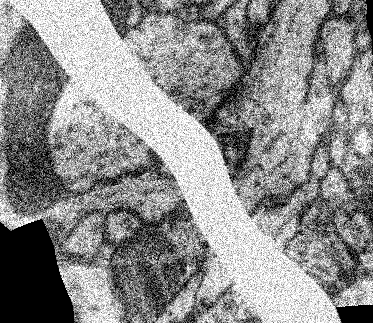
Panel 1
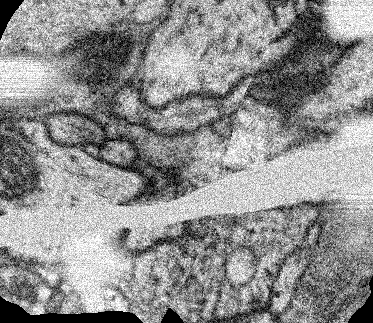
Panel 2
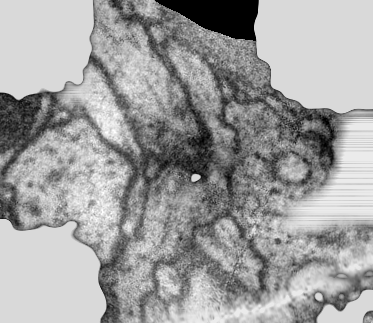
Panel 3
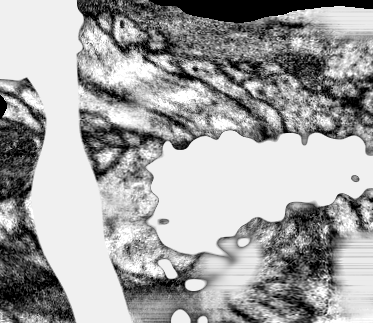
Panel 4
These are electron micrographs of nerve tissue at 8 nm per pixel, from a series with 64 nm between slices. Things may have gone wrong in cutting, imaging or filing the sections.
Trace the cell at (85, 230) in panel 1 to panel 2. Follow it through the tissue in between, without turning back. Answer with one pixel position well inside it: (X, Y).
(69, 130)

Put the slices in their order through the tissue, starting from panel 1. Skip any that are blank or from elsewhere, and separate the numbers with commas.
1, 4, 3, 2

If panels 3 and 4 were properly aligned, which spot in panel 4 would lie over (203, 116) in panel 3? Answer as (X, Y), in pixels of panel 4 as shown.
(228, 94)

